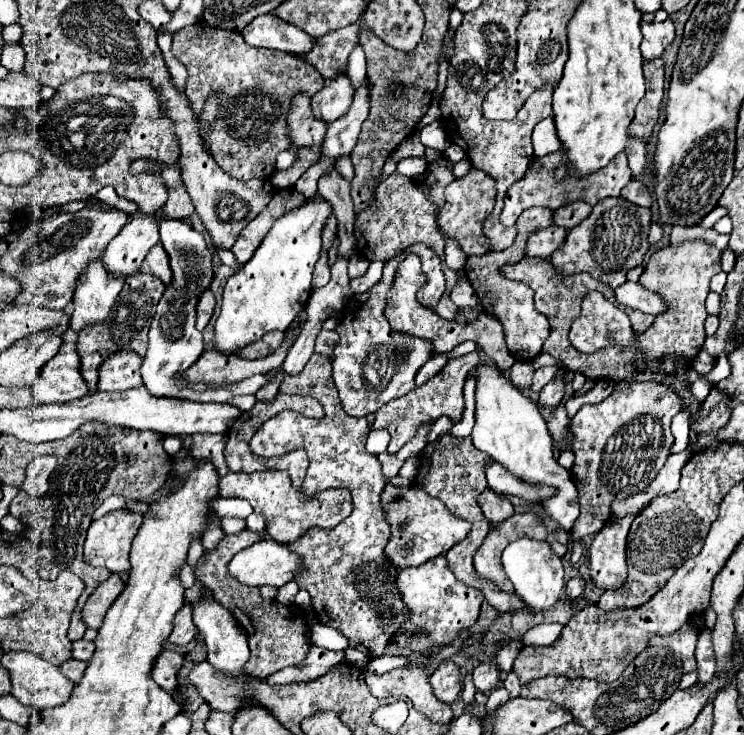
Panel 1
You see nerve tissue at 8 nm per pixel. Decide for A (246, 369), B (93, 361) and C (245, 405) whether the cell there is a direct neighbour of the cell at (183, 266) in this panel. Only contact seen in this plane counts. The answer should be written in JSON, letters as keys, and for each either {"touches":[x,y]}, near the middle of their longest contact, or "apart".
{"A":{"touches":[217,383]},"B":{"touches":[151,321]},"C":{"touches":[239,395]}}

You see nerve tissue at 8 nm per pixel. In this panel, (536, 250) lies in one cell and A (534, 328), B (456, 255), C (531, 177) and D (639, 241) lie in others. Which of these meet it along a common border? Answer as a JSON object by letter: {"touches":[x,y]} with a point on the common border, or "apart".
{"A":{"touches":[532,234]},"B":"apart","C":"apart","D":{"touches":[559,247]}}

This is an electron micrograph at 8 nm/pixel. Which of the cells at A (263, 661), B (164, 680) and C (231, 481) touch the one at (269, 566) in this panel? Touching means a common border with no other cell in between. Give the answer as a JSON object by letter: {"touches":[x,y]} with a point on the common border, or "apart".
{"A":{"touches":[235,555]},"B":"apart","C":{"touches":[278,541]}}

